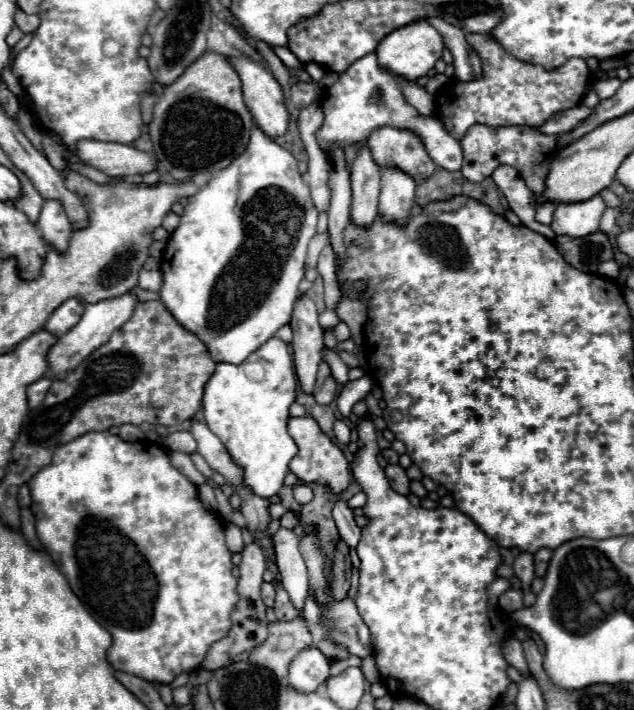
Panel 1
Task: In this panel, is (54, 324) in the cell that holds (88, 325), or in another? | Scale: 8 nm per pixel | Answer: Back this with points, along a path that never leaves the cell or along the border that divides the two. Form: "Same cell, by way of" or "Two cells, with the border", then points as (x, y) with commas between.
Two cells, with the border (58, 337), (67, 334), (73, 326), (79, 323), (83, 312), (85, 312), (85, 303)

